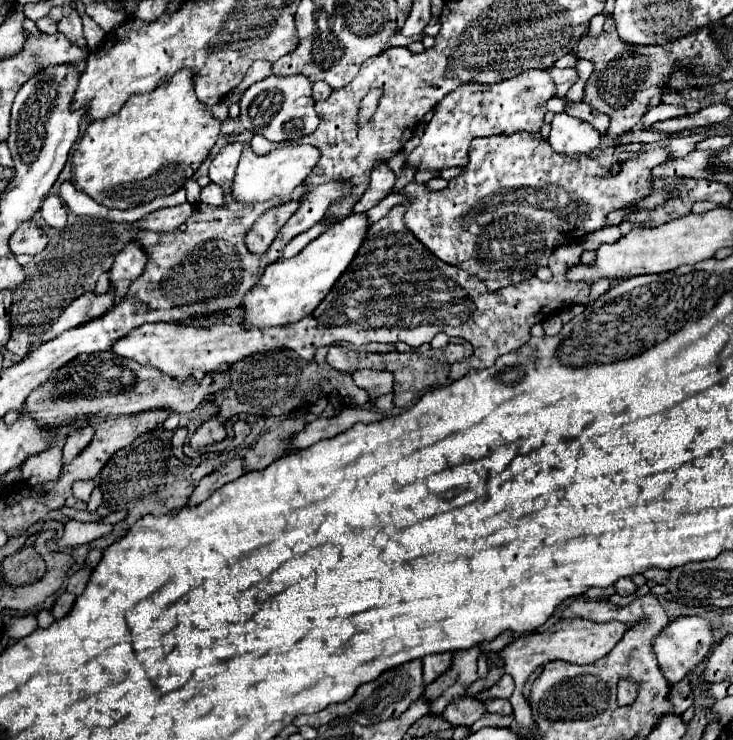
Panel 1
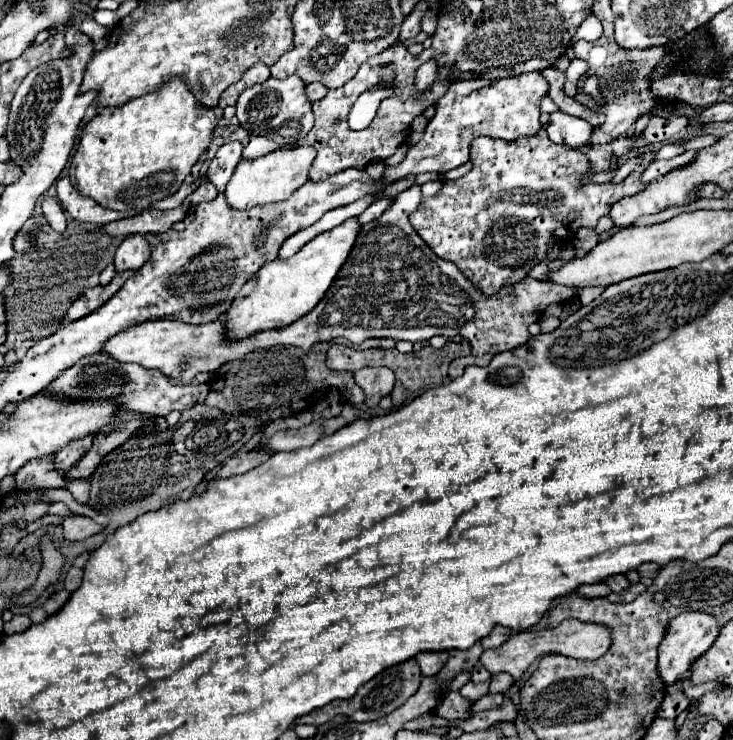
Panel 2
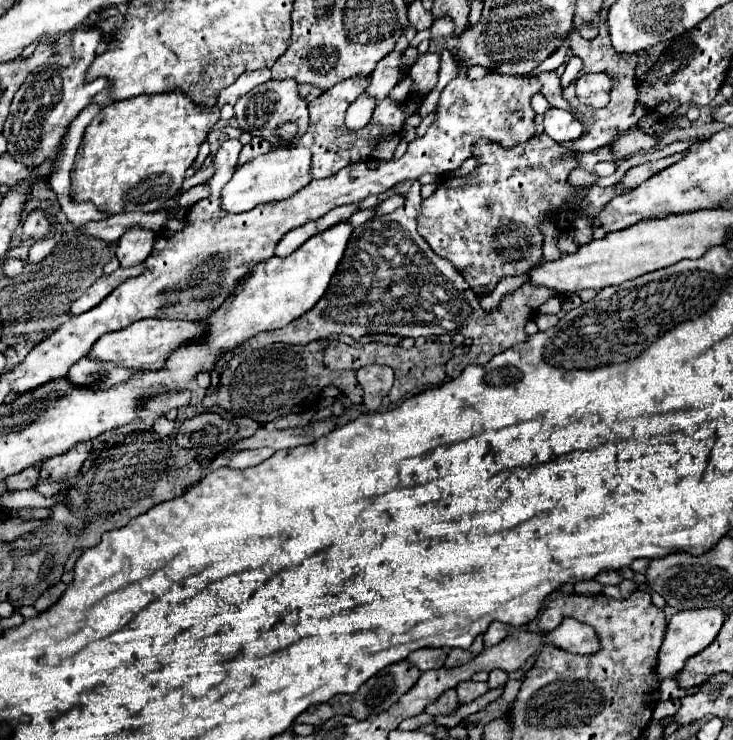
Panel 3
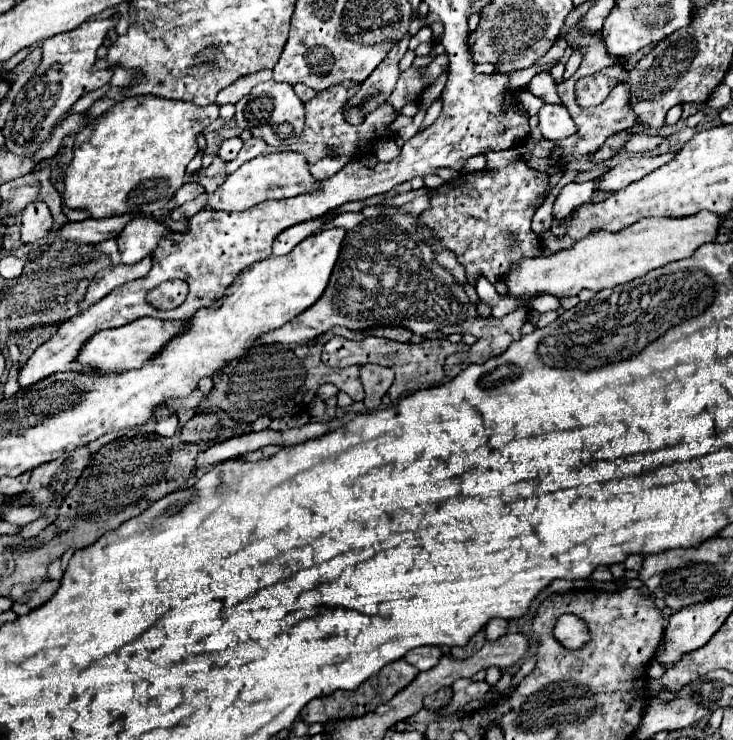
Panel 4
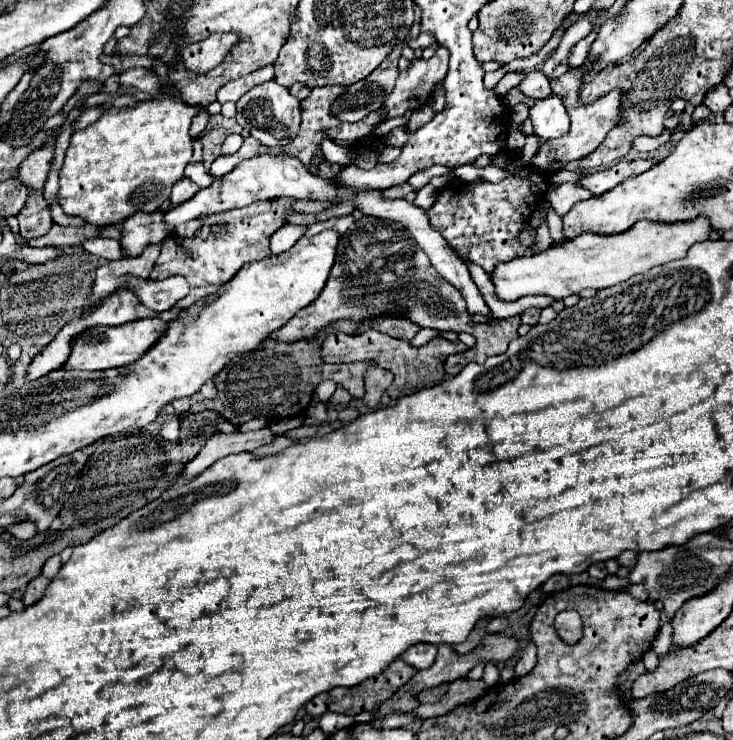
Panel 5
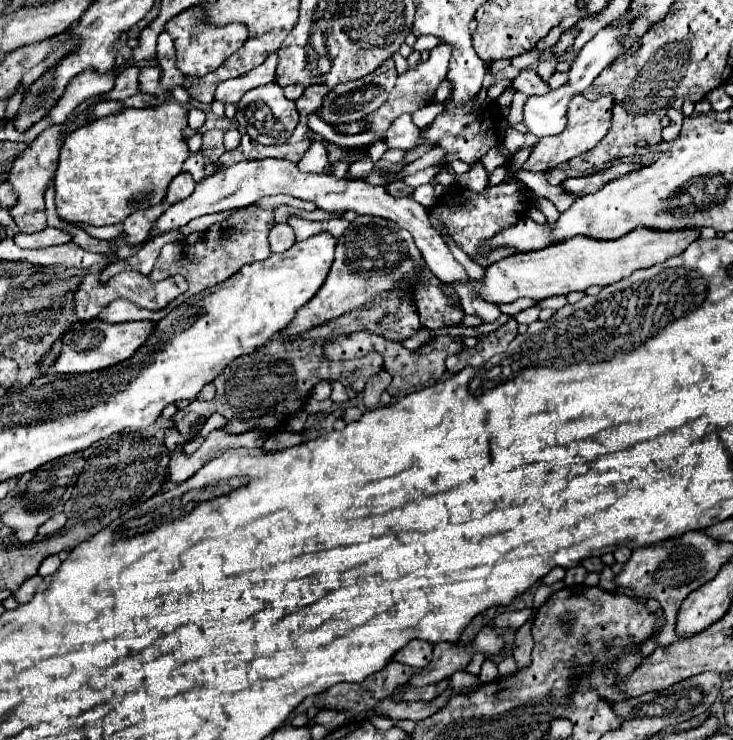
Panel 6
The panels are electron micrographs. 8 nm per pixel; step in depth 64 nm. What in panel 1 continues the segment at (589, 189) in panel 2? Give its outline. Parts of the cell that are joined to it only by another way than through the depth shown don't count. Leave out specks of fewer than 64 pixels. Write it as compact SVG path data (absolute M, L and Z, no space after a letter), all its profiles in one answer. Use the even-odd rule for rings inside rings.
M516 132L512 136L476 138L470 144L468 166L458 178L450 180L444 190L428 192L426 186L418 182L410 182L404 188L404 194L416 198L412 208L406 212L404 222L434 256L438 256L446 264L466 270L470 276L480 278L490 292L496 292L504 286L532 278L540 266L548 264L550 254L560 244L576 242L586 232L600 230L608 212L618 210L638 200L640 196L646 196L652 190L650 170L656 164L668 160L670 154L674 158L686 156L690 150L694 150L696 142L708 136L710 134L678 136L658 148L640 154L630 154L622 162L622 170L618 176L610 176L610 170L600 168L590 156L568 156L556 152L550 142L542 138L542 134Z

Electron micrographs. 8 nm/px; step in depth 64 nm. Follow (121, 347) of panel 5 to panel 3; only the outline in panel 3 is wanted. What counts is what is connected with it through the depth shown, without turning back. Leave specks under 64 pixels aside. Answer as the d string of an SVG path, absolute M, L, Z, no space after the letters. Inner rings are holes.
M144 318L138 320L118 332L108 332L96 340L92 350L88 352L88 358L102 360L102 362L114 362L116 366L124 368L138 368L138 370L156 370L164 366L164 360L168 358L168 352L172 348L178 348L180 344L194 340L198 334L204 334L204 326L200 322L186 322L186 320L158 320L158 318Z

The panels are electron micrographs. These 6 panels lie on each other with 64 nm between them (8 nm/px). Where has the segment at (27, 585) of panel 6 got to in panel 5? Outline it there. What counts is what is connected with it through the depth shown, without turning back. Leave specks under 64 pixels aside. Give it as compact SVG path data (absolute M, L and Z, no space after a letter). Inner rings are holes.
M44 576L34 578L34 580L28 584L28 588L26 588L24 596L22 596L24 606L34 604L34 602L36 602L36 600L42 596L42 592L44 592L44 588L46 588L46 586L48 586L48 578L44 578Z

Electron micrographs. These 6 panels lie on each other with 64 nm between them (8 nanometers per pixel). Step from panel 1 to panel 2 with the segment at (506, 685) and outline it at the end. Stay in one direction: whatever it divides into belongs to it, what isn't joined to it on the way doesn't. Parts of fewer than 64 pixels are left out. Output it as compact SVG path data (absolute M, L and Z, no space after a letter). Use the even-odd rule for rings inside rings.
M498 672L498 674L494 674L492 676L492 682L490 682L490 692L494 694L494 692L506 692L508 688L510 688L510 684L514 682L514 678L512 676L508 676L508 674L504 674L504 672Z

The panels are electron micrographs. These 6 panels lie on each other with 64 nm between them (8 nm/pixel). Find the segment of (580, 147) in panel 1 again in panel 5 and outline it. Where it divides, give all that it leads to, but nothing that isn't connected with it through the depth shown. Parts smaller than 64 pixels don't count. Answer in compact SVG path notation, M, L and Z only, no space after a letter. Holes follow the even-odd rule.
M550 94L548 98L536 100L530 106L530 120L534 126L534 134L540 136L542 140L558 138L570 128L564 102L558 94Z

